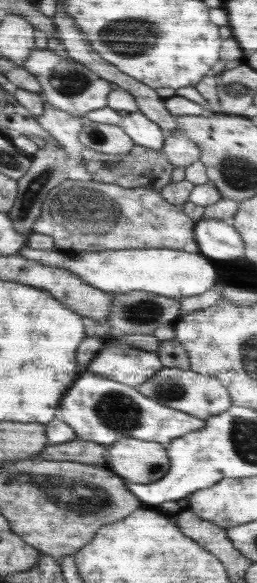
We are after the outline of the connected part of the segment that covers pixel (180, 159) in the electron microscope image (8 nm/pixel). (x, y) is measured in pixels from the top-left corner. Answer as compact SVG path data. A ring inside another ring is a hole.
M178 129L164 136L161 150L167 155L168 161L174 168L184 169L198 161L200 155L198 146L186 135L186 132Z

